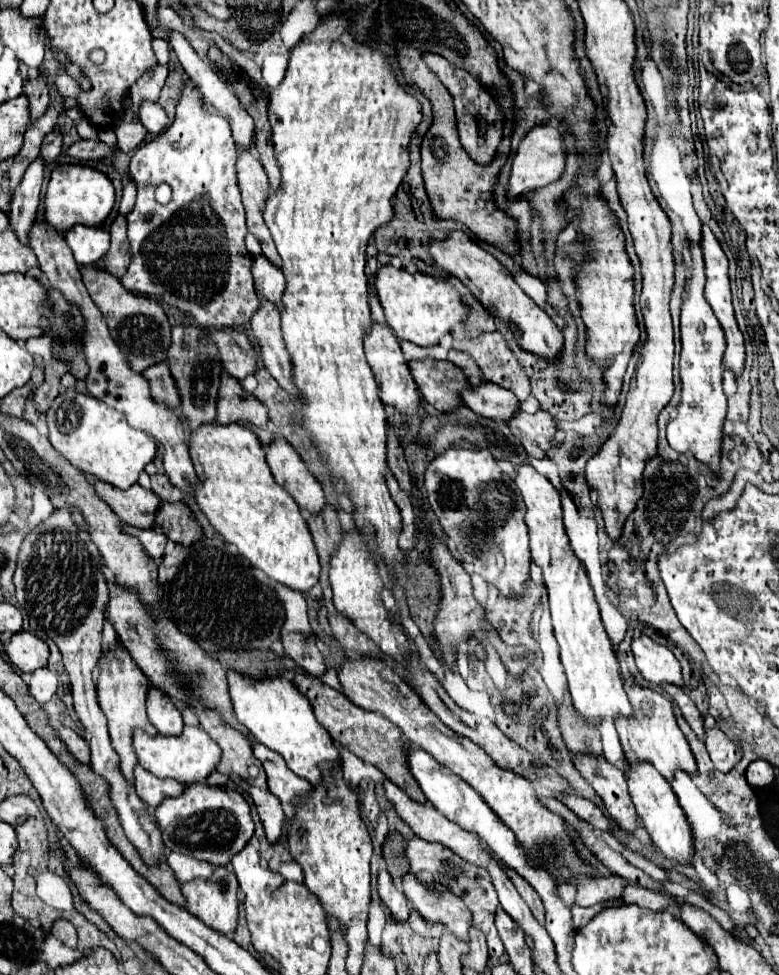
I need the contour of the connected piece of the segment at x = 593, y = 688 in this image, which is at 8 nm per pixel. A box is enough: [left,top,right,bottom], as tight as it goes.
[515,464,631,724]

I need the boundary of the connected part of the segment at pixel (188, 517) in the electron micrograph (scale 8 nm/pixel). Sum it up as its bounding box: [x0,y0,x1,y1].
[157,502,203,546]

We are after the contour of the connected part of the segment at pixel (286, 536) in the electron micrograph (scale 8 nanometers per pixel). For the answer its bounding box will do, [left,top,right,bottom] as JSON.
[189,424,319,592]

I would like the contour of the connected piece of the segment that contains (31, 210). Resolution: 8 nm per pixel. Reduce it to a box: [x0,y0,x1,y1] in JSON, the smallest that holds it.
[9,156,45,244]

